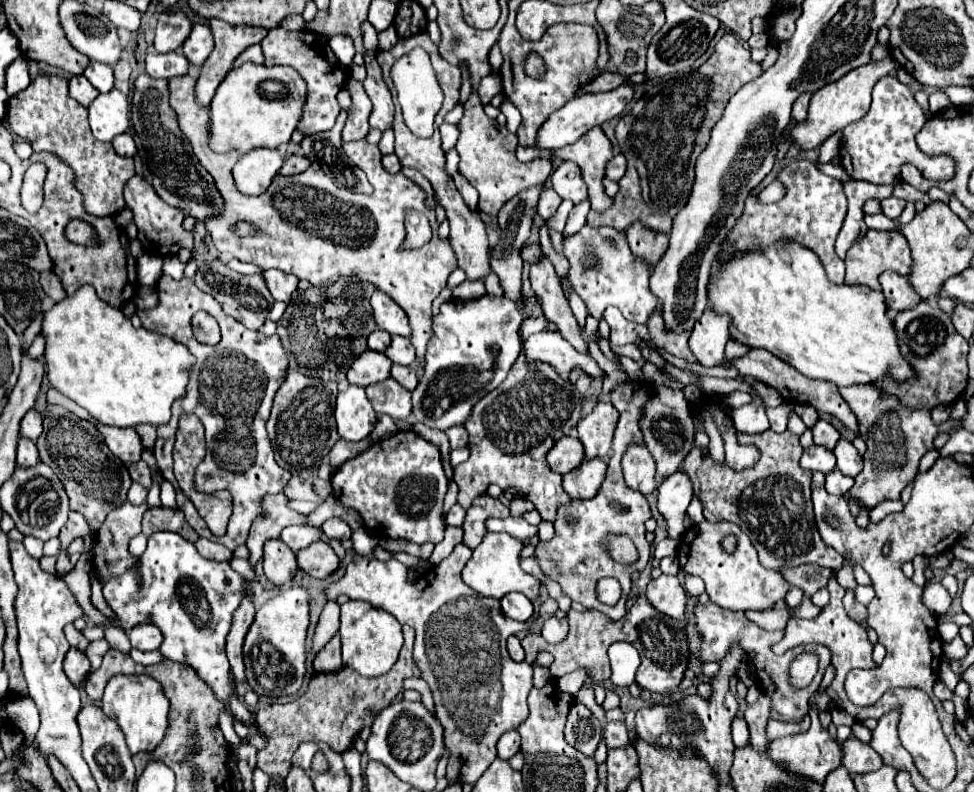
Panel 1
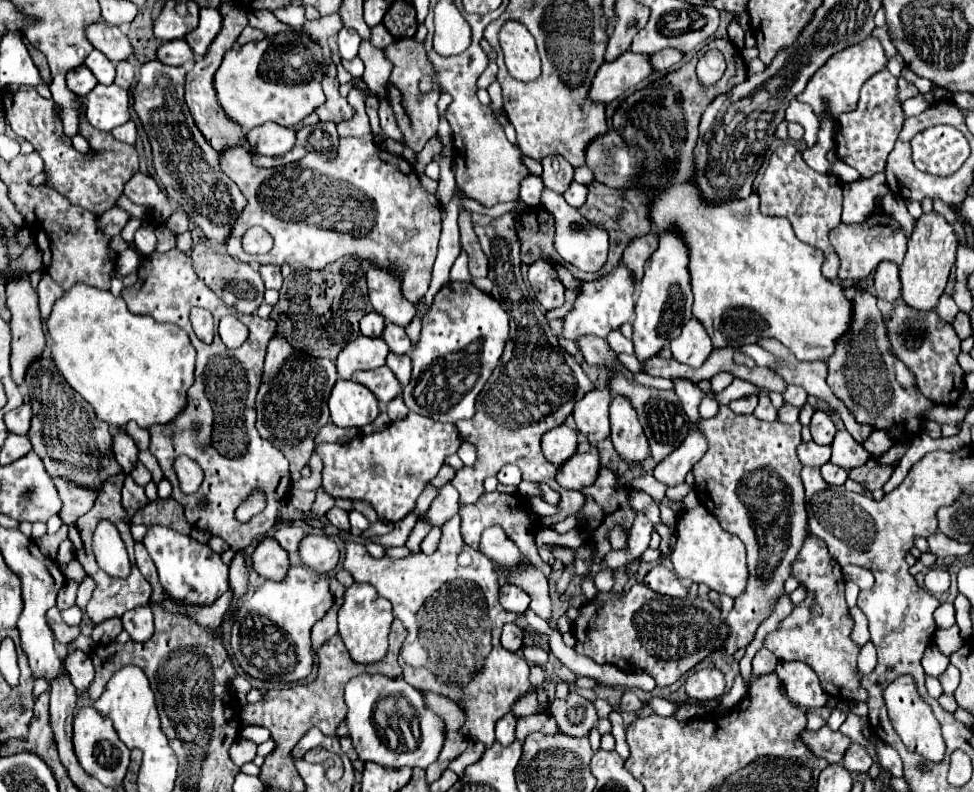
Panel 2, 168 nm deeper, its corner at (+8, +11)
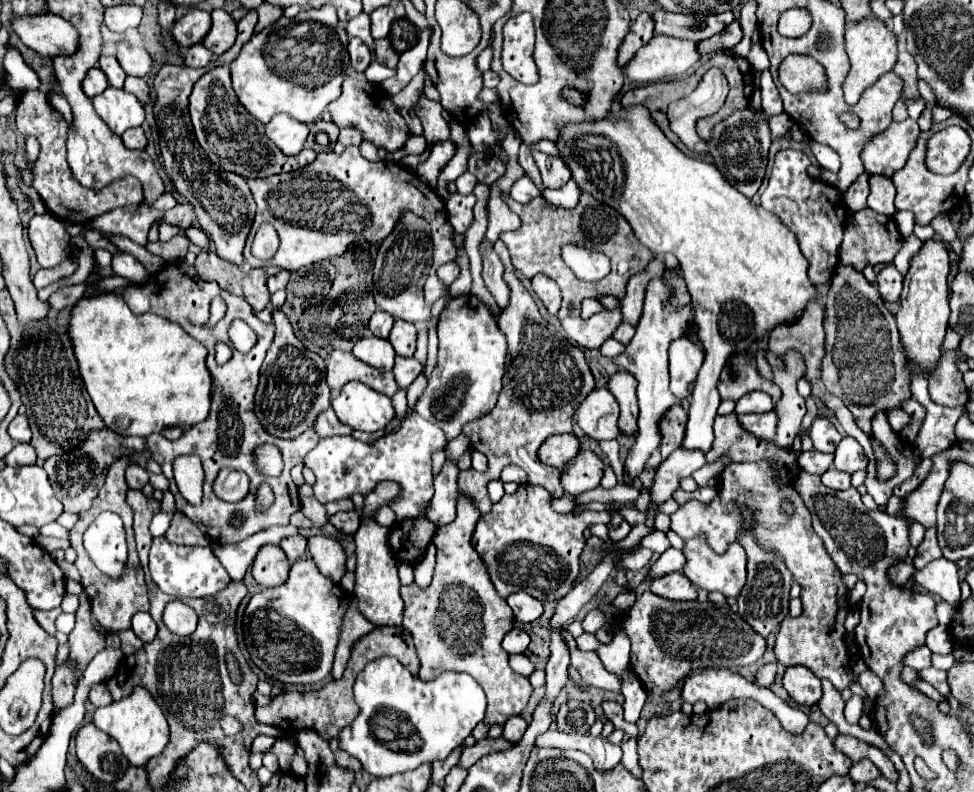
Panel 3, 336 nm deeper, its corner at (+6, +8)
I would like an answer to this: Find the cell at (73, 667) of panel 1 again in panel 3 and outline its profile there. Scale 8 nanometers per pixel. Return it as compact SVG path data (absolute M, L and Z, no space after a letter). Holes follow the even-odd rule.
M96 683L96 685L92 685L92 687L90 687L88 701L90 701L94 707L102 707L102 705L112 703L112 697L110 697L108 689L106 689L102 683Z

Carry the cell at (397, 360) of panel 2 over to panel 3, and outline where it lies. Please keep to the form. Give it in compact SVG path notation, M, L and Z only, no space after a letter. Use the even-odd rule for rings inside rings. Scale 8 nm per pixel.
M396 357L396 363L394 363L392 371L394 371L398 387L406 389L416 379L420 369L422 369L422 365L414 357Z

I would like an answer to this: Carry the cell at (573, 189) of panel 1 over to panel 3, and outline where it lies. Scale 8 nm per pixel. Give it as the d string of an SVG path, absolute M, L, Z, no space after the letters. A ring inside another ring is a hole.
M534 151L534 161L542 173L542 183L548 189L560 189L572 177L570 169L558 157L548 157L540 151Z

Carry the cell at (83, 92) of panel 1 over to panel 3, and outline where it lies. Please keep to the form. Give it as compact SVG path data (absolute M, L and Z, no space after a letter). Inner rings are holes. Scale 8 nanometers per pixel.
M98 67L90 69L90 71L86 73L84 81L82 81L82 91L84 91L88 97L96 97L96 95L102 93L106 87L108 87L106 75L104 75Z

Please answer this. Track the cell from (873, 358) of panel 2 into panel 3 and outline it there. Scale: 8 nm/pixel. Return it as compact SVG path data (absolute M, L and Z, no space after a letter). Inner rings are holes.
M836 267L830 285L832 287L826 297L826 357L822 361L822 381L832 395L840 397L846 403L858 427L868 433L870 421L876 411L900 409L902 401L912 397L908 373L904 373L904 353L900 353L900 335L894 315L886 309L878 289L870 285L862 273L854 271L852 267Z

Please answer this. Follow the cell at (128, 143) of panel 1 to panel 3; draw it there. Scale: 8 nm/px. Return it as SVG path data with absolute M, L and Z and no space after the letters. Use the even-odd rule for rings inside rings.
M134 127L134 129L128 129L124 135L122 135L122 141L128 149L144 149L146 147L146 137L144 137L144 131L142 127Z

